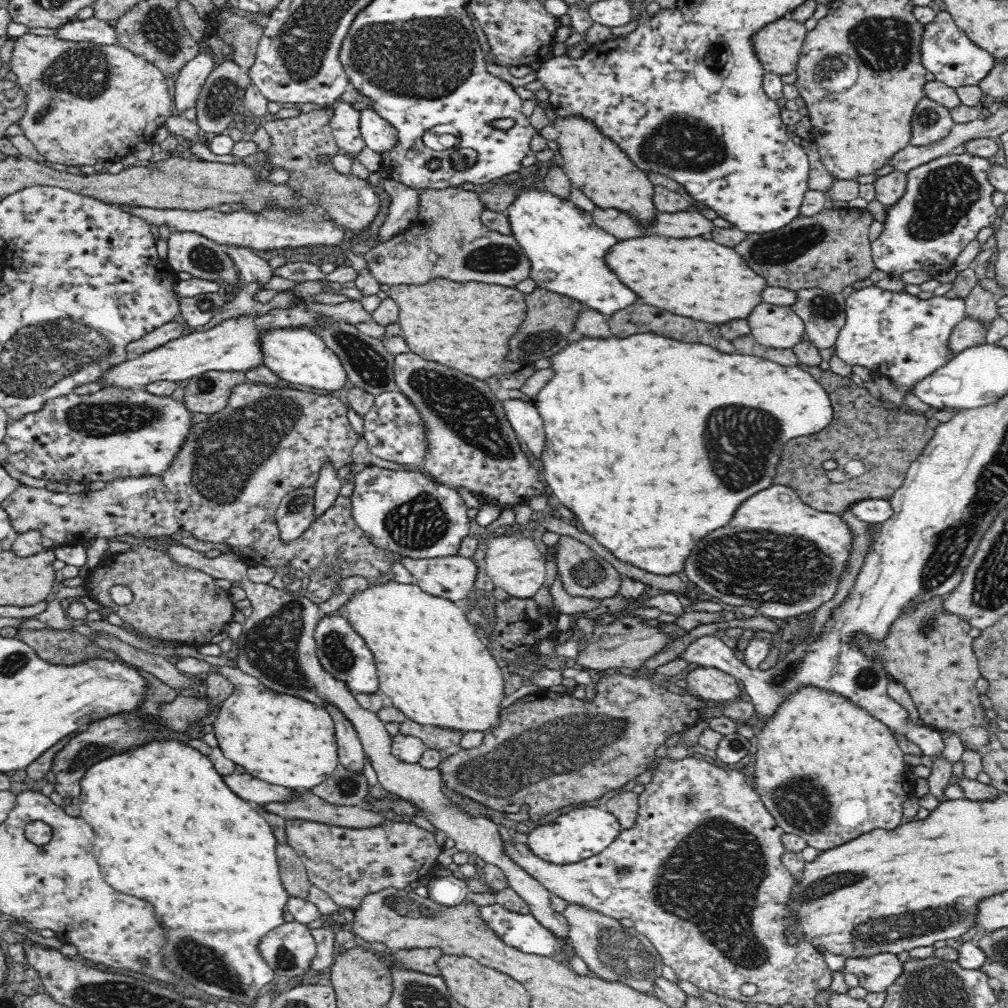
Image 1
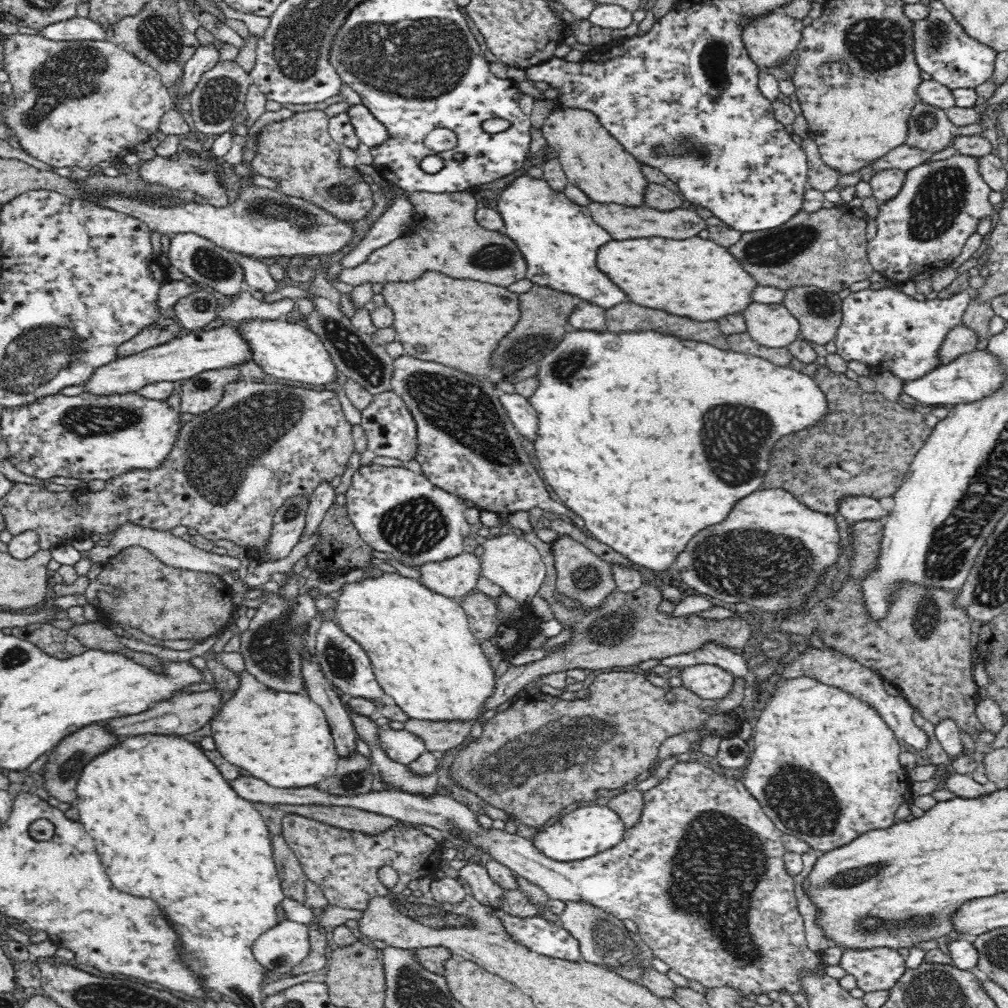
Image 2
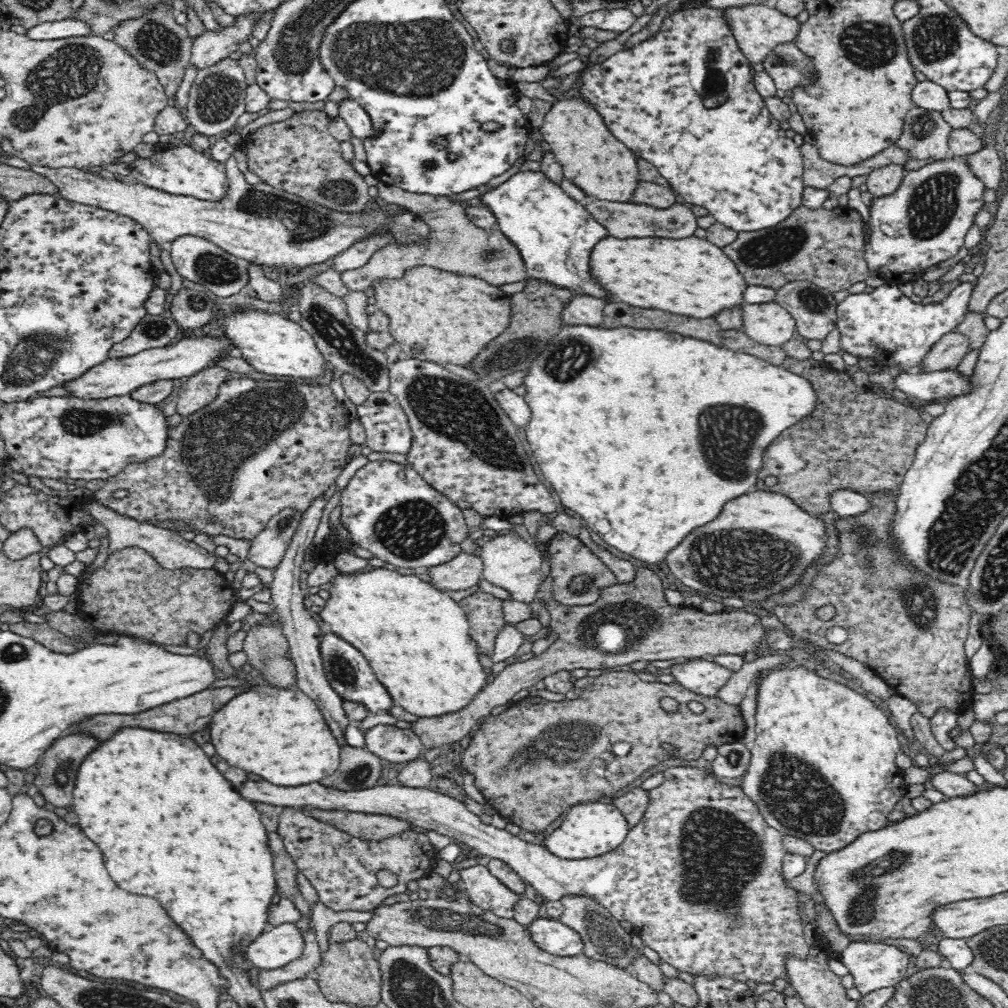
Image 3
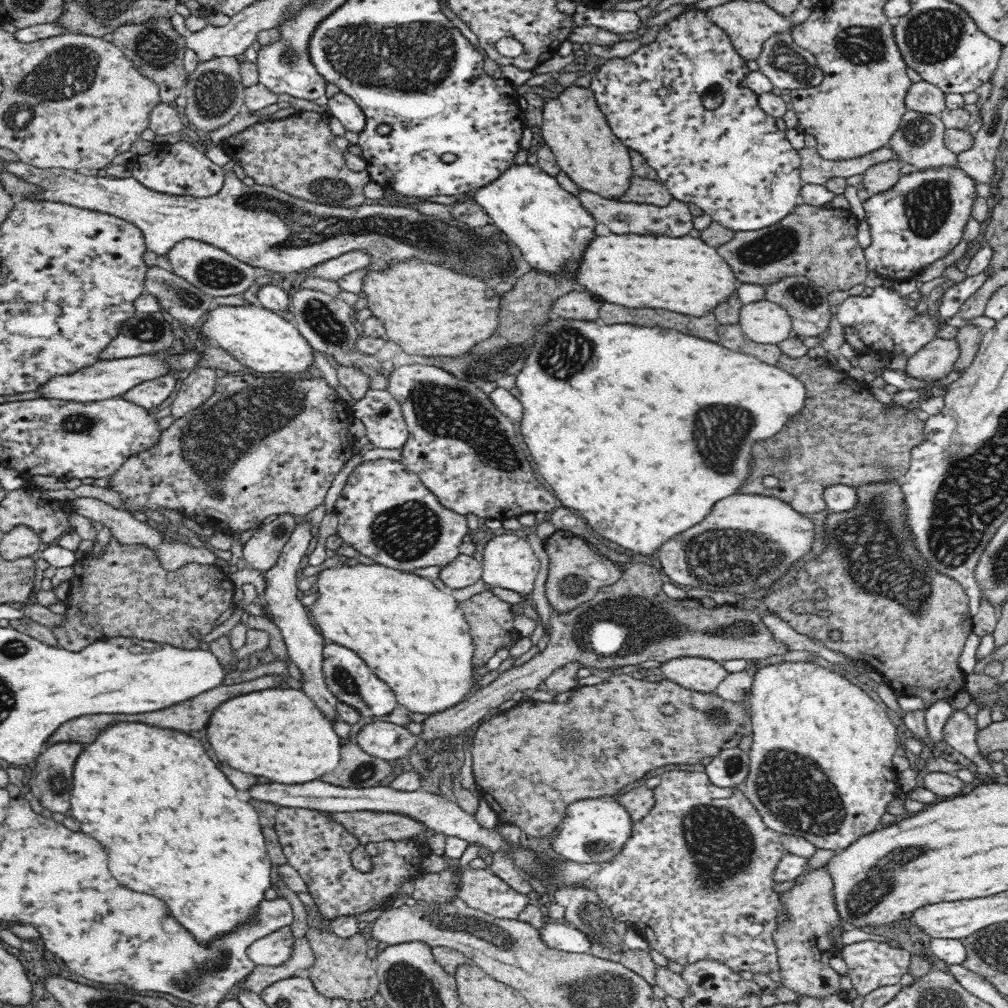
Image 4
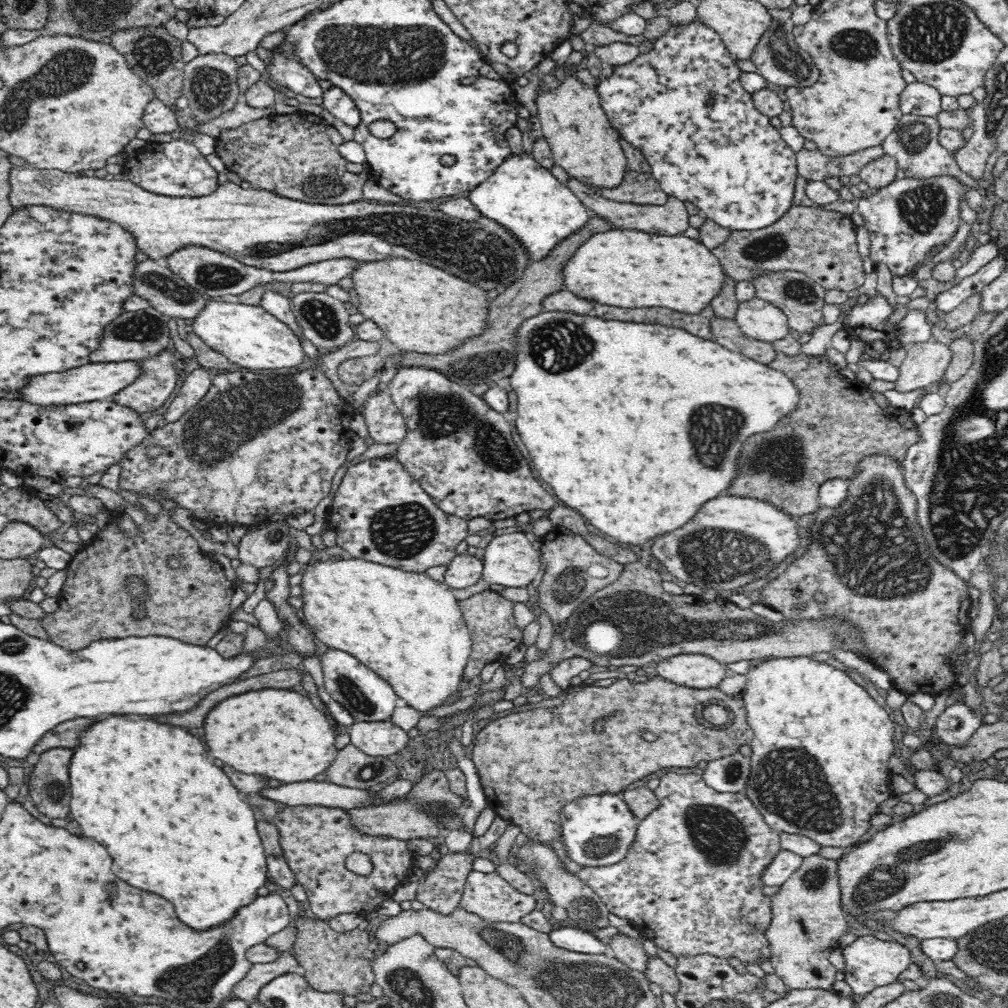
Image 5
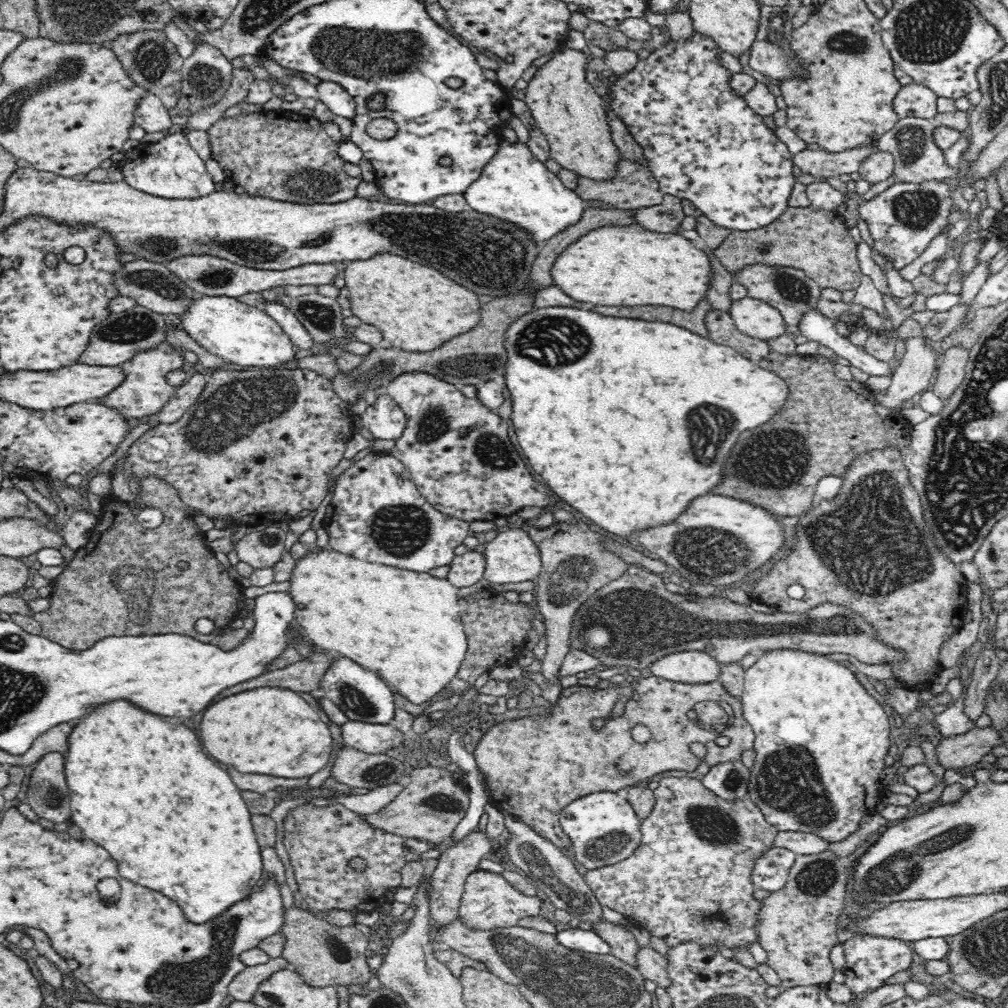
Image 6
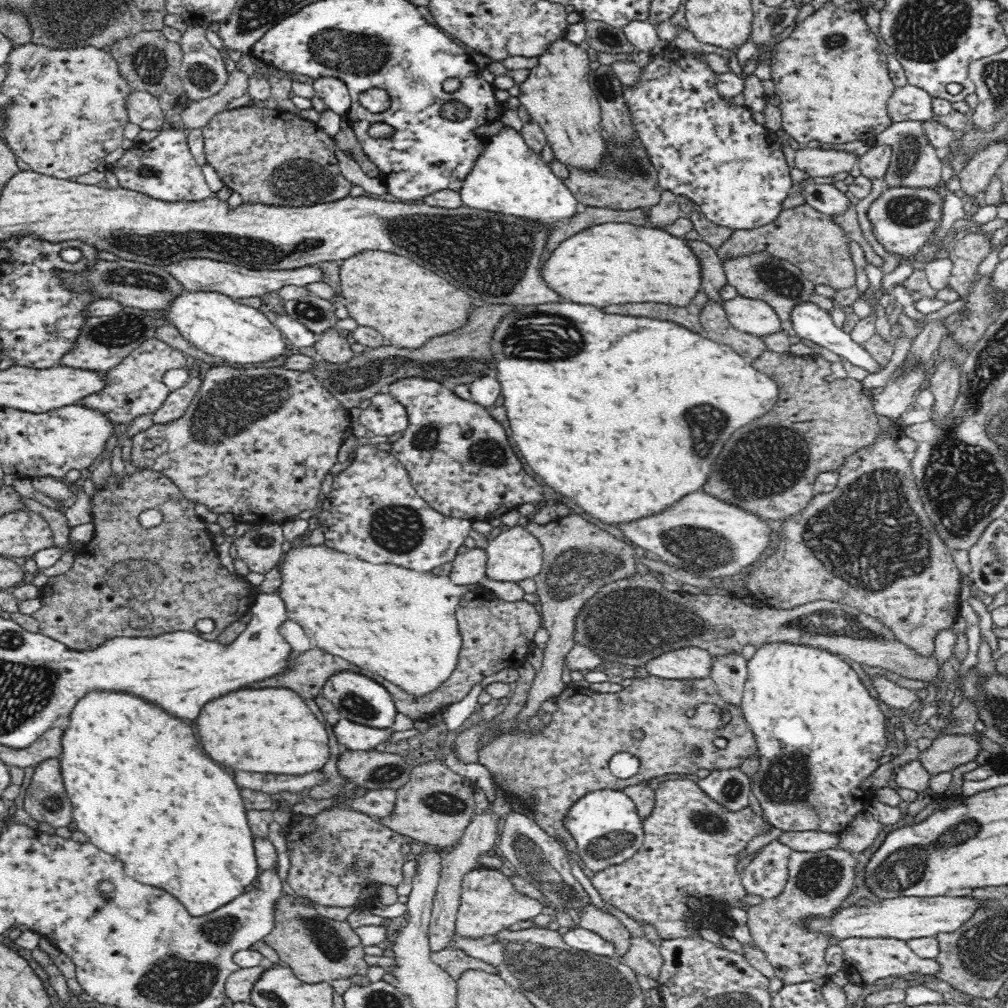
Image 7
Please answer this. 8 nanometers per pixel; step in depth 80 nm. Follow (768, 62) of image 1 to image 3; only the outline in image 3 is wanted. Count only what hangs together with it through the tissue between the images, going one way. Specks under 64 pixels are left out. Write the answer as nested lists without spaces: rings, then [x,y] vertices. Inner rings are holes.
[[[746,4],[727,7],[722,10],[722,17],[724,17],[726,25],[730,27],[730,31],[738,43],[739,52],[744,53],[750,63],[762,63],[776,44],[793,42],[796,34],[798,34],[798,28],[800,28],[800,23],[795,17],[782,14],[771,4]]]

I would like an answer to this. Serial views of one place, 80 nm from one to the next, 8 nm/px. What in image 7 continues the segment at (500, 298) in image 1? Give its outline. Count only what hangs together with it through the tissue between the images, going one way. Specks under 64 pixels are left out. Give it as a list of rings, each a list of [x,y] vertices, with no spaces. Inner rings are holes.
[[[362,250],[341,261],[338,276],[337,293],[343,297],[340,309],[358,325],[377,330],[384,338],[384,345],[420,348],[430,338],[466,324],[468,312],[473,308],[470,296],[464,291],[400,254]]]

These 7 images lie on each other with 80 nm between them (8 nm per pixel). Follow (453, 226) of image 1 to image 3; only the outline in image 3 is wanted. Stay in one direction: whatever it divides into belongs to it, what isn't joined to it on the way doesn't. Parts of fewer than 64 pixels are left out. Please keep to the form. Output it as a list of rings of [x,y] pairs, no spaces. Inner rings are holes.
[[[378,181],[376,186],[382,200],[399,205],[419,216],[431,228],[431,233],[423,243],[388,244],[378,249],[364,266],[343,272],[341,279],[349,291],[364,291],[378,278],[400,278],[412,266],[432,266],[456,274],[470,274],[494,286],[527,279],[524,273],[525,262],[517,247],[514,247],[504,233],[487,234],[468,220],[464,214],[467,202],[450,202],[444,196],[412,194],[382,181]]]

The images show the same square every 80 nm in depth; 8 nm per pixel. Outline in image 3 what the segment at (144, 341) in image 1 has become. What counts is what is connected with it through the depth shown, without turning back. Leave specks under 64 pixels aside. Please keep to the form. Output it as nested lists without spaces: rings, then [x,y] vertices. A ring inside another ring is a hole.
[[[162,313],[158,315],[144,314],[142,320],[132,328],[132,332],[120,343],[108,350],[108,358],[122,358],[134,356],[150,348],[166,348],[178,336],[178,326],[173,318],[165,318]]]

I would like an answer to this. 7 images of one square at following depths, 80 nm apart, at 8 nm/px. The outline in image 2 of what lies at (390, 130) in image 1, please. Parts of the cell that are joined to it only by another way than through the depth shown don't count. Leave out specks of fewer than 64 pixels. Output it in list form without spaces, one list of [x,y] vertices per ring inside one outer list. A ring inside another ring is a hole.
[[[362,104],[352,105],[347,110],[348,117],[354,128],[356,136],[366,146],[380,145],[387,138],[387,129],[376,121],[366,106]]]

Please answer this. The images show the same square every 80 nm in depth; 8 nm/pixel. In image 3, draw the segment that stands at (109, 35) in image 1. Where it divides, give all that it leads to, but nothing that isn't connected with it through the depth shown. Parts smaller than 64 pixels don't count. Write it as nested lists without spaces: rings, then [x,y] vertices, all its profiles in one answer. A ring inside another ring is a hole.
[[[66,19],[54,22],[43,22],[26,30],[24,33],[32,40],[56,40],[70,36],[90,36],[90,27],[76,19]]]

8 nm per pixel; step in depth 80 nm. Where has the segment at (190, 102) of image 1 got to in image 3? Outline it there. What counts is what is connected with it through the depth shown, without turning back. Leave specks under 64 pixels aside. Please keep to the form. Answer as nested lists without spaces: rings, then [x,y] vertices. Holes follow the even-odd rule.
[[[276,8],[256,10],[235,16],[234,24],[218,30],[206,29],[200,35],[192,38],[190,63],[196,68],[206,68],[216,65],[239,49],[240,44],[248,42],[252,28],[260,21],[269,22],[275,15]]]

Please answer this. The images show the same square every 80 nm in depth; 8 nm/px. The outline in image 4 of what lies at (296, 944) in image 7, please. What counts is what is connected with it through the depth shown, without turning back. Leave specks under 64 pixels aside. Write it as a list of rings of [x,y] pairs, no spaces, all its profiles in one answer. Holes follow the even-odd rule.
[[[321,924],[318,927],[308,926],[306,941],[312,947],[312,966],[308,968],[308,978],[316,990],[328,998],[344,998],[350,1000],[362,1000],[372,998],[379,990],[378,977],[374,970],[374,962],[368,958],[368,943],[364,934],[356,932],[348,938],[340,938],[331,930]]]

